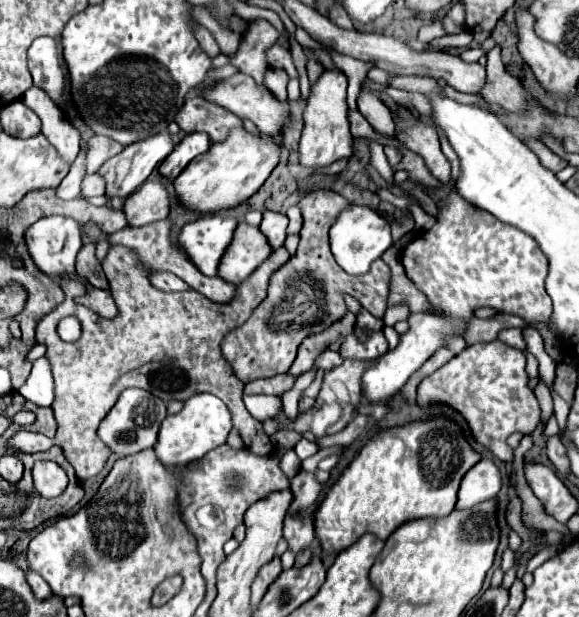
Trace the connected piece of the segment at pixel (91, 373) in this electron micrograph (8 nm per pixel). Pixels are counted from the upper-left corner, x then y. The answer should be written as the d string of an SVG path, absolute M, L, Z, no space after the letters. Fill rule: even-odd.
M112 246L102 262L102 268L106 270L106 278L109 286L112 286L112 296L118 304L120 314L114 320L104 320L92 310L76 304L74 300L66 300L38 322L36 340L38 344L46 344L46 356L52 364L52 376L56 380L56 398L52 410L58 422L58 432L54 442L62 446L80 480L92 478L104 468L110 450L102 444L96 430L110 408L116 404L120 392L132 386L142 388L164 402L184 402L186 398L200 392L210 392L230 408L232 424L240 432L250 452L254 452L256 456L268 456L274 450L262 424L254 420L246 410L242 402L244 382L236 378L230 362L220 350L220 342L226 332L250 318L252 310L266 298L270 276L278 268L282 268L288 258L290 256L286 248L274 250L260 264L260 268L256 268L254 274L250 274L242 282L238 300L226 306L206 300L206 296L196 290L154 290L146 282L146 268L142 268L134 260L134 254L128 248ZM68 314L78 316L78 320L82 322L82 336L78 342L72 344L62 342L54 334L56 324ZM74 362L76 366L72 366L70 372L70 364Z

